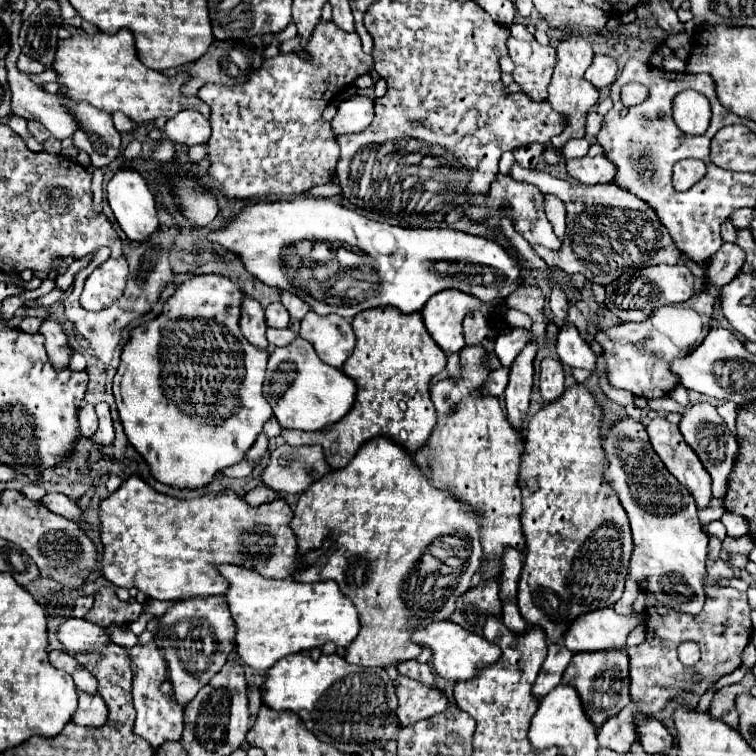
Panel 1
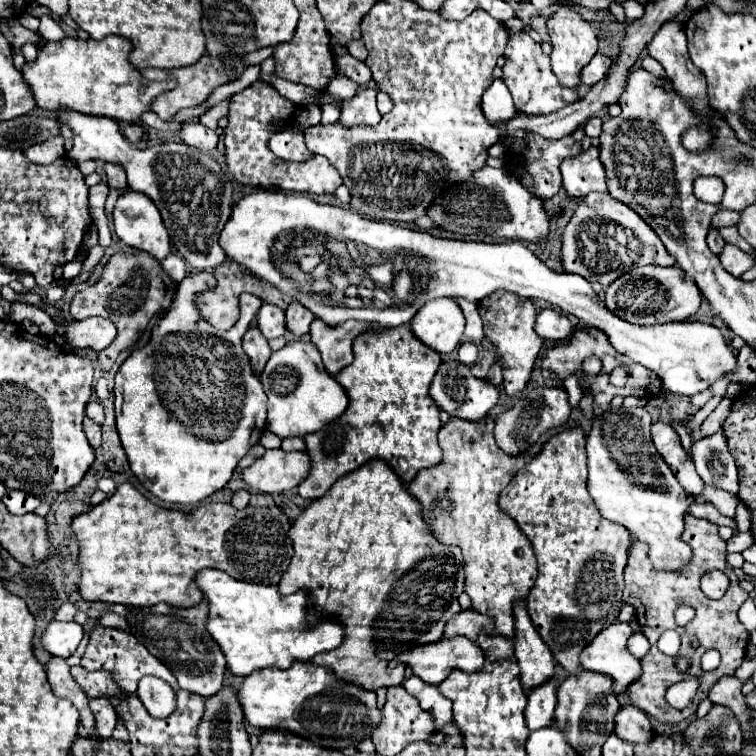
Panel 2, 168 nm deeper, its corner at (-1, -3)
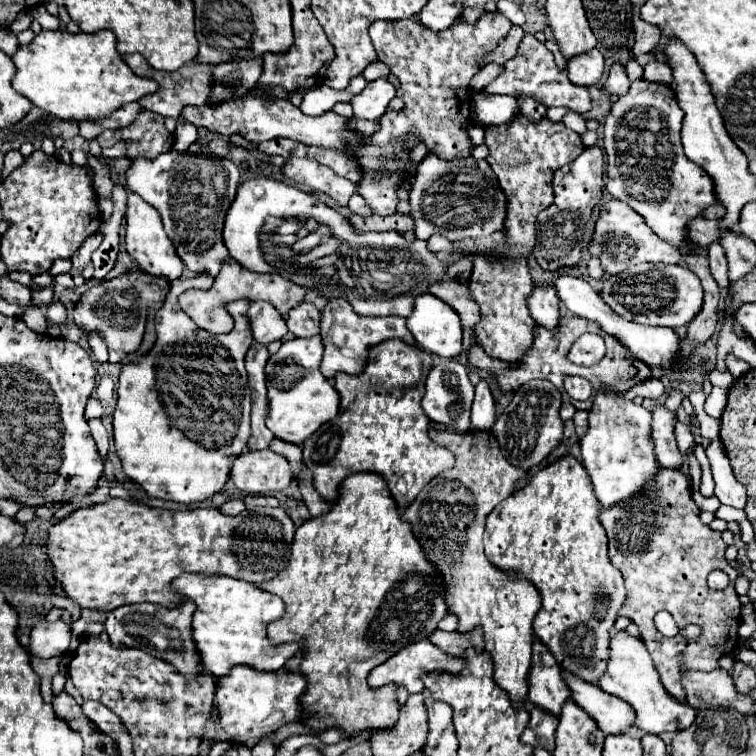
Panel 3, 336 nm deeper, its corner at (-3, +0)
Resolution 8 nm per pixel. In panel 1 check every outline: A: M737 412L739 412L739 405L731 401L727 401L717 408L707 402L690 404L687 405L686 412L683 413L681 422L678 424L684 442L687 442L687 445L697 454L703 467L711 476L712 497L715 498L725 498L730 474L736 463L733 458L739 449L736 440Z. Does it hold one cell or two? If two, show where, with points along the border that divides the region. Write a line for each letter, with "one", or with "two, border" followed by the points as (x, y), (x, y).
A: two, border (717, 408), (716, 412), (735, 437)

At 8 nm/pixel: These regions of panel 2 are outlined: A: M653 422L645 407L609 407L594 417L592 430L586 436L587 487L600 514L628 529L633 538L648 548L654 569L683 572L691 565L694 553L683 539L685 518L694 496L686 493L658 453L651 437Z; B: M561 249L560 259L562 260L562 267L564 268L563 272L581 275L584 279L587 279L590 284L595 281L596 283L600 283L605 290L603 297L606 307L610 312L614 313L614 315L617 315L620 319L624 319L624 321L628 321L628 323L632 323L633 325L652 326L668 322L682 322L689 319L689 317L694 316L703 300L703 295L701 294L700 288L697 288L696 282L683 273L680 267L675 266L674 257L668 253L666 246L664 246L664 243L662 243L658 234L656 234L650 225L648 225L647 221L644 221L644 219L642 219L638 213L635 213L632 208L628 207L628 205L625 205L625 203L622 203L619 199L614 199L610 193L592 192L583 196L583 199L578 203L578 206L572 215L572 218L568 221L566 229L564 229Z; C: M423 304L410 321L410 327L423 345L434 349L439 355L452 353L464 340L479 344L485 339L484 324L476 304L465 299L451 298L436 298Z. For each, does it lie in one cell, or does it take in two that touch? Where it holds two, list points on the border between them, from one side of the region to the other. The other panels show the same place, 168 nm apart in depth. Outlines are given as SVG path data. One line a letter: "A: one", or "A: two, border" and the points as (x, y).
A: one
B: two, border (674, 266), (653, 263), (635, 266), (618, 276), (605, 290)
C: two, border (456, 300), (464, 317), (464, 330), (462, 334), (464, 339)

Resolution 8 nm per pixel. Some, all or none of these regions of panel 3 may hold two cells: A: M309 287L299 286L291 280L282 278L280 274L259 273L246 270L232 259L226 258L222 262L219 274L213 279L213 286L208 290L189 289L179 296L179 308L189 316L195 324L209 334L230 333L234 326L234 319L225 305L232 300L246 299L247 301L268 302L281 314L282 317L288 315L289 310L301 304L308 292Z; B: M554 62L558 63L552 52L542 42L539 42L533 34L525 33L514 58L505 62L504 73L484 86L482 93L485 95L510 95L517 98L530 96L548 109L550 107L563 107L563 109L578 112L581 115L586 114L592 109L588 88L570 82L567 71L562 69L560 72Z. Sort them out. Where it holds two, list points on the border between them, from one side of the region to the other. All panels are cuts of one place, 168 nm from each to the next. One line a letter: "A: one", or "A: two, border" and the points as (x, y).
A: one
B: one

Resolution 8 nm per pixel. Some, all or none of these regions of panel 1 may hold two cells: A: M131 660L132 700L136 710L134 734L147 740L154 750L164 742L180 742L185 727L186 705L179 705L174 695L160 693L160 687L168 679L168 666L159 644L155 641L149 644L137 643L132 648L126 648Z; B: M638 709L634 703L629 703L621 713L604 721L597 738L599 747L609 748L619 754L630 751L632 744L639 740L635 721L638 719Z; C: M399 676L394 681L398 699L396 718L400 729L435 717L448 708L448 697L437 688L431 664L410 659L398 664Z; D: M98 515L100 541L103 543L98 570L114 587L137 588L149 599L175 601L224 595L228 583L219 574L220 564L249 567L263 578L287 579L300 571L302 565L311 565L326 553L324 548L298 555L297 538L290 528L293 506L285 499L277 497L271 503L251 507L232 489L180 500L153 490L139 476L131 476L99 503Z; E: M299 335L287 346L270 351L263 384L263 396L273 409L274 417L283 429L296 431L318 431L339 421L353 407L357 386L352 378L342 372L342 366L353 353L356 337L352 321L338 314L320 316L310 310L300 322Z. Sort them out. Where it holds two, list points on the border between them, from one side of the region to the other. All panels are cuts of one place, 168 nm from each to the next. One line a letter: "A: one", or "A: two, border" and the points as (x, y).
A: one
B: one
C: two, border (399, 675), (417, 679), (424, 685), (436, 688)
D: one
E: two, border (298, 336), (304, 338), (312, 346), (316, 355), (324, 363), (341, 369)

